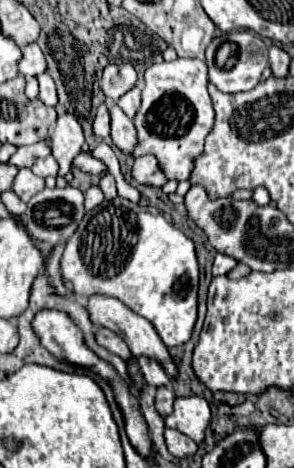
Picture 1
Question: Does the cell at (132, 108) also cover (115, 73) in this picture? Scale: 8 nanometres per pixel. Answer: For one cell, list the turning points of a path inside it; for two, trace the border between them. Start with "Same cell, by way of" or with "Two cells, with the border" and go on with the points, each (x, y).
Two cells, with the border (117, 103), (117, 101), (124, 94), (126, 94), (126, 92), (128, 92), (128, 90), (133, 89), (135, 85), (139, 84)

